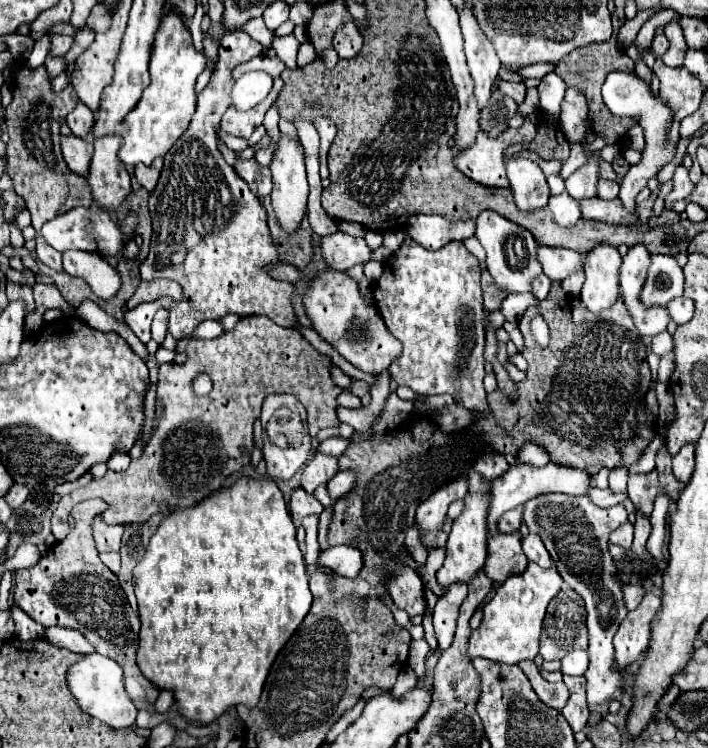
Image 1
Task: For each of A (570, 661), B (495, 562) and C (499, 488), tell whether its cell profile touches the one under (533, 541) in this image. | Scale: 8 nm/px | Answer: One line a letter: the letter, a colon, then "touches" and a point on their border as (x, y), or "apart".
A: apart
B: touches (523, 550)
C: apart

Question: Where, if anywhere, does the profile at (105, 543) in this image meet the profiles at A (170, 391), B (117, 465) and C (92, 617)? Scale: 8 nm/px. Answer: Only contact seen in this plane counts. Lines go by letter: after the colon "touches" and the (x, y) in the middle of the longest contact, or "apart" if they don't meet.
A: touches (110, 524)
B: apart
C: touches (93, 535)

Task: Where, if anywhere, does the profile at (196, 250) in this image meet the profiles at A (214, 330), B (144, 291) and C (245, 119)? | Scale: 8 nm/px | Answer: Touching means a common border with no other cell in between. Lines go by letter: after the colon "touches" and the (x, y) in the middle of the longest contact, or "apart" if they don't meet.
A: touches (200, 323)
B: touches (169, 278)
C: touches (222, 117)

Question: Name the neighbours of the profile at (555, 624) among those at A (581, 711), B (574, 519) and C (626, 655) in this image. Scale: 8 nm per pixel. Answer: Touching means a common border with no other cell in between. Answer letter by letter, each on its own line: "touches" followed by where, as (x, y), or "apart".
A: apart
B: touches (585, 612)
C: apart

